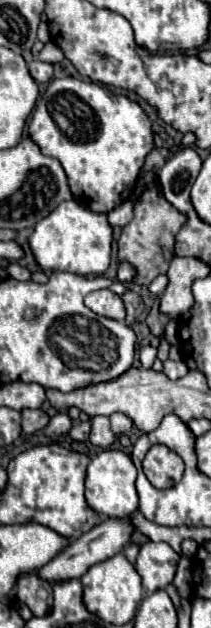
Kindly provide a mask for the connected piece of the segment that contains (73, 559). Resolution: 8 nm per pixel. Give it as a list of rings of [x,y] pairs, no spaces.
[[[129,518],[125,520],[105,520],[97,526],[93,526],[93,530],[85,532],[79,540],[71,542],[69,546],[65,546],[49,564],[45,564],[41,570],[37,570],[37,574],[45,580],[69,580],[69,578],[81,578],[89,566],[103,562],[111,556],[115,556],[117,552],[123,550],[123,546],[129,542],[133,534],[133,526],[129,522]]]

